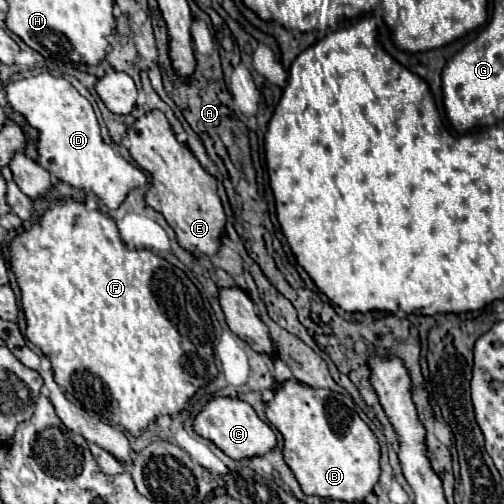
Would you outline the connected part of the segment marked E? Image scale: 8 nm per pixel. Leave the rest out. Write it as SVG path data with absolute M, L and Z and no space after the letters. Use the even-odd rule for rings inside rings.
M151 111L137 119L127 129L125 145L137 165L151 175L151 189L145 201L173 227L179 245L199 257L213 257L221 247L227 215L217 193L217 179L207 173L195 155L177 141L167 117L161 111Z

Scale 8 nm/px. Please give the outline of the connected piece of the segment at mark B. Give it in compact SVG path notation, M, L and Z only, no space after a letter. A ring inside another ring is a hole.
M285 381L267 403L267 419L283 435L283 457L295 473L303 493L323 499L361 503L379 481L379 443L367 423L357 415L351 397L313 389L305 383Z

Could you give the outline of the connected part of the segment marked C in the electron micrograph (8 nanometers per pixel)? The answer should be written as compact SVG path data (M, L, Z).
M219 397L219 399L211 399L203 411L197 415L195 419L195 431L213 441L223 453L227 453L231 459L251 459L257 455L265 455L267 451L271 451L277 445L277 435L275 431L257 417L255 409L241 401L241 399L231 399L231 397Z

